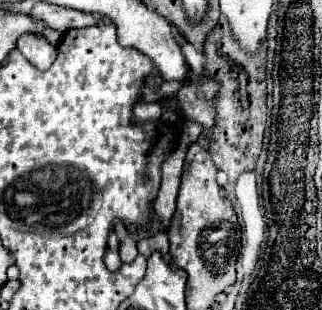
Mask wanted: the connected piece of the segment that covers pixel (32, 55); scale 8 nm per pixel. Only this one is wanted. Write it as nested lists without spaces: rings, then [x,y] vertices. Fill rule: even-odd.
[[[33,33],[21,35],[21,39],[17,41],[17,49],[25,55],[25,59],[31,65],[35,65],[41,71],[49,69],[57,55],[55,47],[43,35],[33,35]]]

